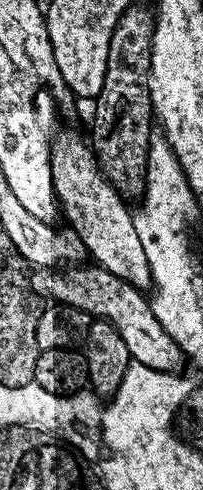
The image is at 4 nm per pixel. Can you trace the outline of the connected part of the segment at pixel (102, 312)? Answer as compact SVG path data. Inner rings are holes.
M68 265L63 269L40 269L35 272L36 280L30 287L37 296L49 295L49 300L65 303L67 307L82 309L89 317L106 319L122 333L129 356L135 362L159 371L175 372L182 360L178 344L162 329L162 325L152 312L151 302L141 288L114 277L105 267L91 265Z

